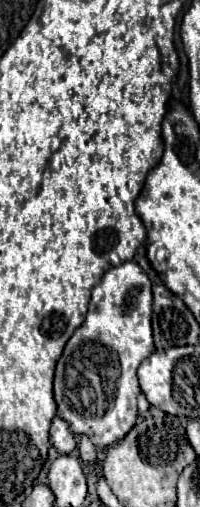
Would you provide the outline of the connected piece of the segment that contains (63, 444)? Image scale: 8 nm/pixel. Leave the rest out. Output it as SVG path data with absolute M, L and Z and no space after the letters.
M56 416L52 420L52 428L50 428L50 442L56 446L56 450L60 454L70 454L76 448L76 436L70 432L68 422L60 420L60 416Z

